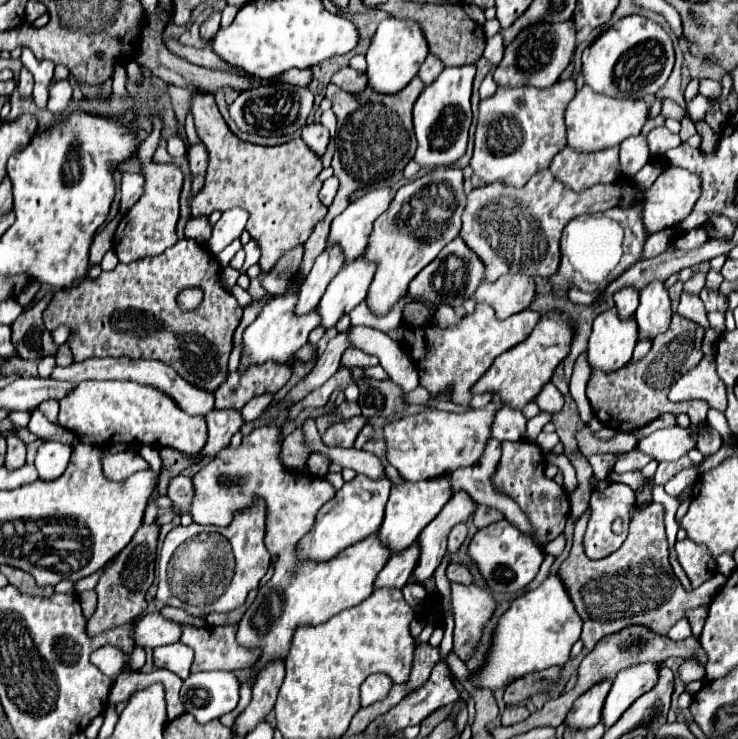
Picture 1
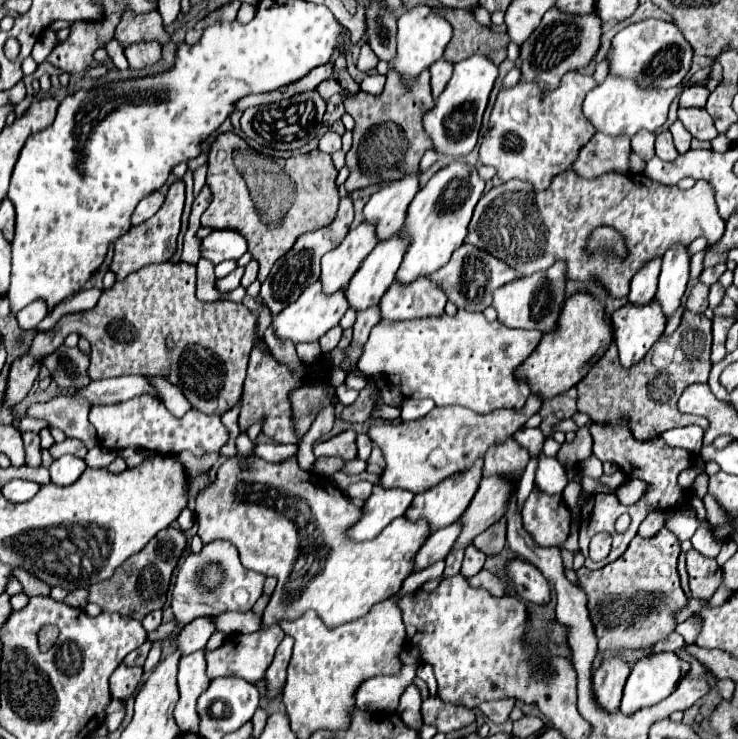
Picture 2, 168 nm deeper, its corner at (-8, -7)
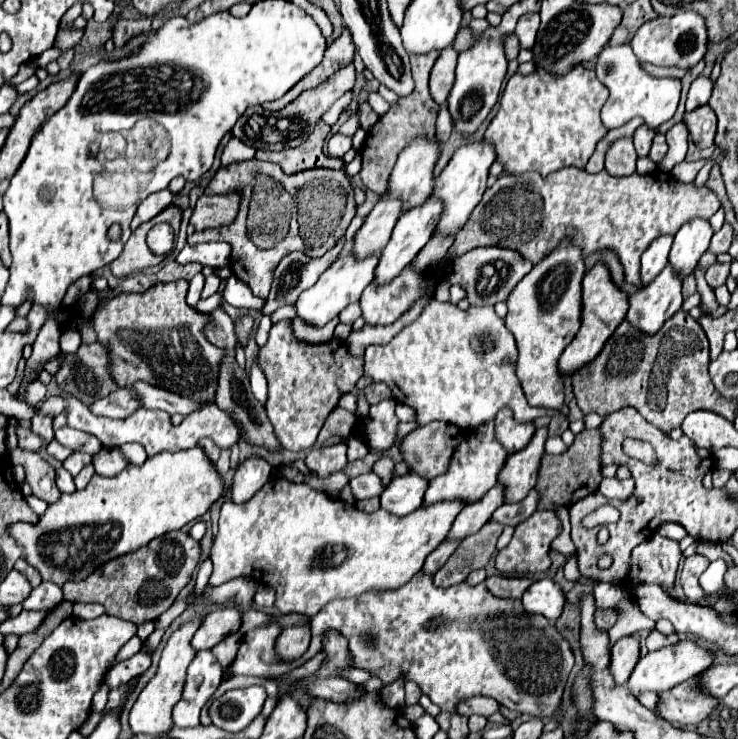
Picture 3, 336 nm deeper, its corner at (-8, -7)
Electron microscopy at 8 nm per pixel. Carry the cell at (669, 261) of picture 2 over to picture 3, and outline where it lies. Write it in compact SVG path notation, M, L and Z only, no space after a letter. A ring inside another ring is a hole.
M694 218L678 230L670 250L670 264L682 274L682 278L692 274L698 258L708 250L712 236L714 230L710 222L702 222L702 218Z

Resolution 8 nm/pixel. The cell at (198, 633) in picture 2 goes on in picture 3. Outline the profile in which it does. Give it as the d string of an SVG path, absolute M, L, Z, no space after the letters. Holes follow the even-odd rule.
M216 610L210 612L198 632L192 638L194 650L210 650L214 648L222 638L226 638L232 632L238 632L242 626L242 614L238 610Z

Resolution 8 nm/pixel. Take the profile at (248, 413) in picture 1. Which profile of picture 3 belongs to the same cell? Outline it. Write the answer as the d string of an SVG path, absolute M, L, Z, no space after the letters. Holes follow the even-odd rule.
M250 458L246 460L236 476L234 476L234 486L232 486L232 500L236 504L248 502L260 488L272 478L272 466L260 458Z

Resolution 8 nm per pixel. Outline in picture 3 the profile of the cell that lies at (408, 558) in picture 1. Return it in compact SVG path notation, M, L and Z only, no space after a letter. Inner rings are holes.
M496 484L478 502L464 506L462 512L456 516L456 520L452 524L448 540L462 540L470 534L476 534L492 518L494 510L504 504L504 500L506 500L504 498L504 486Z

